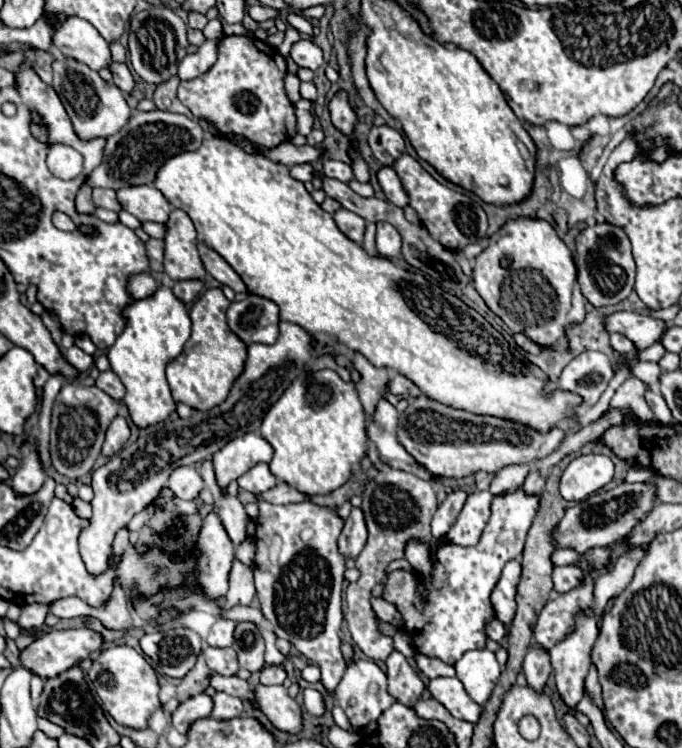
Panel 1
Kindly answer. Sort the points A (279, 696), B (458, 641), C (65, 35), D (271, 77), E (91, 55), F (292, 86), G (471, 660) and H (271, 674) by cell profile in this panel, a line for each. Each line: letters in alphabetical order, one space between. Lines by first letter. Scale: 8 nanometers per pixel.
A
B
C E
D
F
G
H

